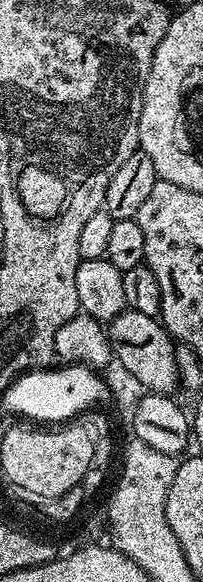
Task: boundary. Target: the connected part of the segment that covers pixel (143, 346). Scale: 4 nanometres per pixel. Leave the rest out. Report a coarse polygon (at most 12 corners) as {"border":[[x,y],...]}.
{"border":[[153,315],[106,327],[114,359],[150,393],[178,383],[175,340]]}

